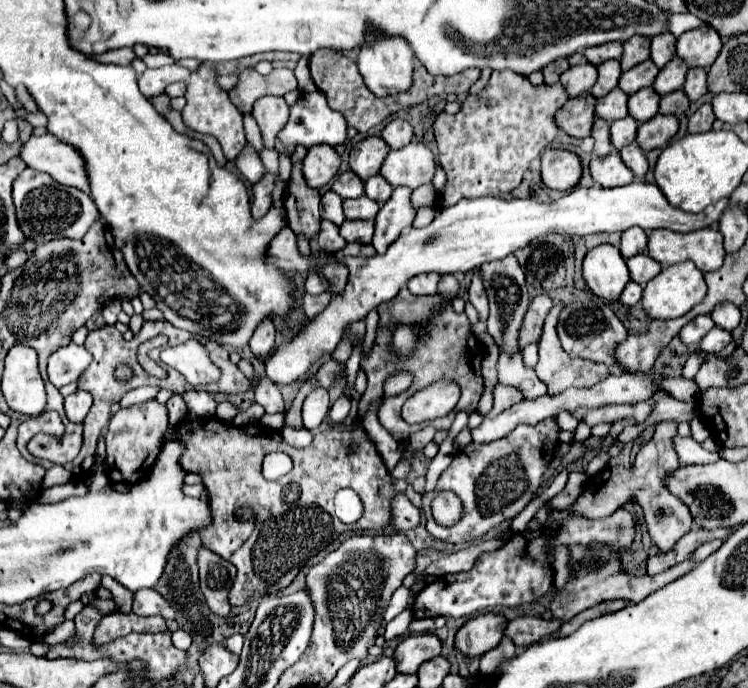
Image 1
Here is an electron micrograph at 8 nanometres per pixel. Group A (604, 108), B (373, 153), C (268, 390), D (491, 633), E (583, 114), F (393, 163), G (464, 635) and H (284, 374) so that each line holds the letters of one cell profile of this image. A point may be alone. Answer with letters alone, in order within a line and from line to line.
A
B
C
D G
E
F
H

